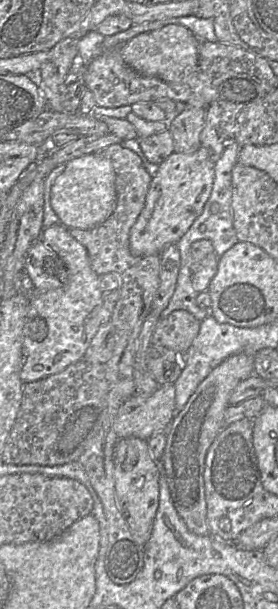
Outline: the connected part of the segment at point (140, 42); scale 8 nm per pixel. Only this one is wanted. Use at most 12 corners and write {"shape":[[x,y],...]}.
{"shape":[[169,24],[119,47],[144,76],[178,83],[198,62],[198,41]]}

